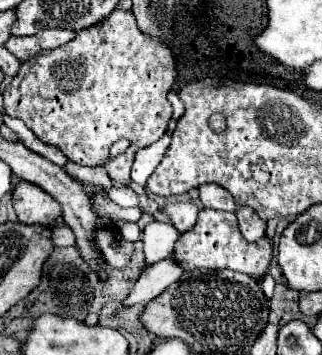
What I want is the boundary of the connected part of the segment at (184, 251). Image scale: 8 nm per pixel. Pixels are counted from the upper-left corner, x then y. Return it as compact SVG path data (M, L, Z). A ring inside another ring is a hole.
M202 208L198 212L196 226L176 240L174 248L174 258L184 270L194 270L194 268L206 268L206 270L236 270L242 274L248 274L252 278L260 278L270 264L272 258L272 246L270 240L260 240L260 244L248 244L238 228L236 228L236 216L232 212L224 210L210 210Z

